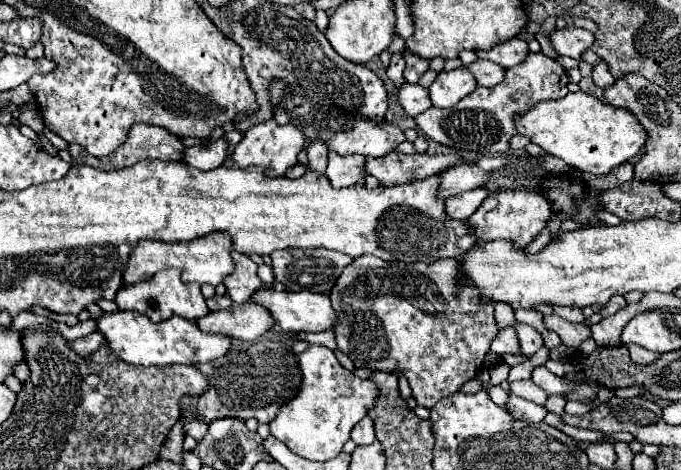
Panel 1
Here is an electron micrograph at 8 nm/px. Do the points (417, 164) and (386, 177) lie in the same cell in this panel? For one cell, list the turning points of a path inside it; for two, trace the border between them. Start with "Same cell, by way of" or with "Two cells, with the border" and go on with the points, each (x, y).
Same cell, by way of (402, 175)

